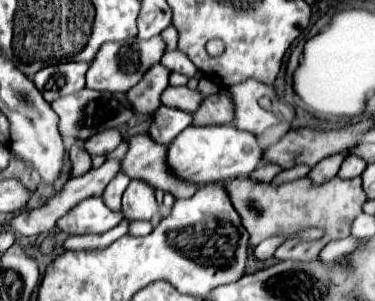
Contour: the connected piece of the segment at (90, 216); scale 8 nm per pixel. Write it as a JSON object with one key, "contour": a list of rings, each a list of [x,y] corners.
{"contour":[[[86,198],[78,206],[74,206],[68,214],[64,214],[56,226],[68,236],[82,234],[102,234],[120,224],[122,212],[112,212],[106,208],[102,198]]]}

